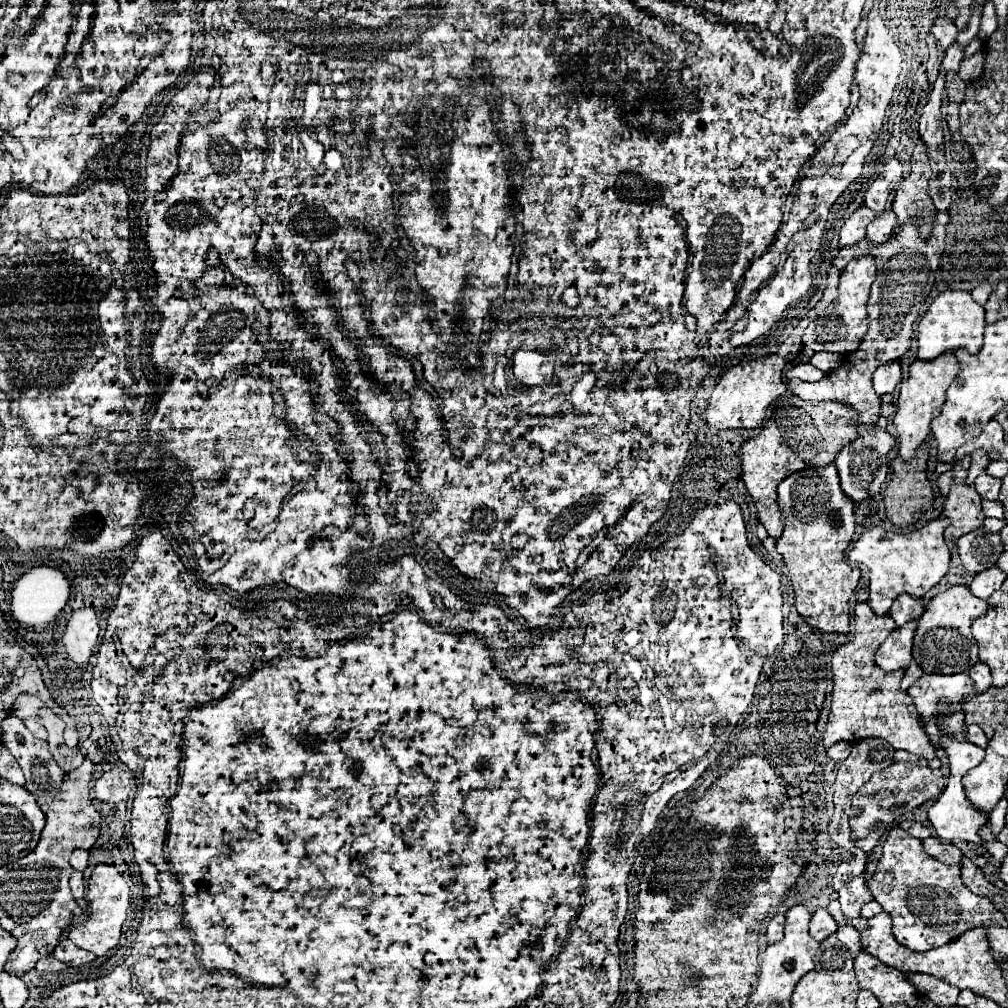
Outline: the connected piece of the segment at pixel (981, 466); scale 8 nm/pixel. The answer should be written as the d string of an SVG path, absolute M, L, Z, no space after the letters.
M976 449L974 453L972 453L972 467L970 467L970 471L968 471L968 477L966 477L966 483L968 485L974 485L974 479L988 467L988 455L986 455L986 451L984 449Z

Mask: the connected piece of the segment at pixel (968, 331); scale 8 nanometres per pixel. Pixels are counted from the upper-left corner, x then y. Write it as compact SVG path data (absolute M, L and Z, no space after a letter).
M944 291L928 307L918 323L918 359L934 359L944 351L956 351L966 347L970 353L978 353L984 333L984 307L978 305L968 291Z

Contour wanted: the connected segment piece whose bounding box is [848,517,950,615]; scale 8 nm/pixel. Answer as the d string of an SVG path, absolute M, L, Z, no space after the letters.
M938 517L926 523L922 529L912 533L896 533L886 531L882 527L870 527L848 553L848 559L854 563L862 563L870 569L870 599L868 605L876 615L886 615L892 607L892 601L900 593L908 593L912 597L924 597L940 579L948 573L950 565L950 549L944 541L944 529L950 525L946 517Z

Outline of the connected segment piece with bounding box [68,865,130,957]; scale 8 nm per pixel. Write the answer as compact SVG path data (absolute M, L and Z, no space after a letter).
M96 865L90 881L88 881L88 891L86 891L86 901L88 901L88 909L90 915L88 919L74 927L68 937L74 945L78 945L80 949L92 951L94 955L102 957L106 955L120 939L120 929L122 923L126 919L128 913L128 901L130 901L130 887L126 885L126 881L120 877L120 873L116 873L116 867L112 865Z

